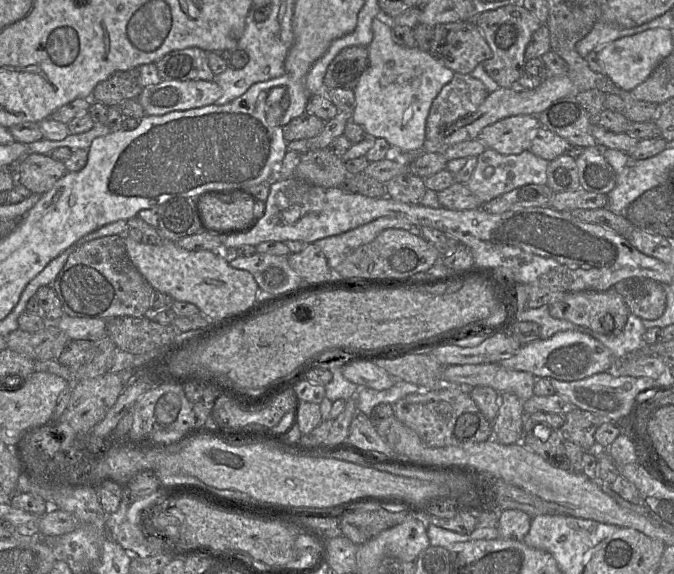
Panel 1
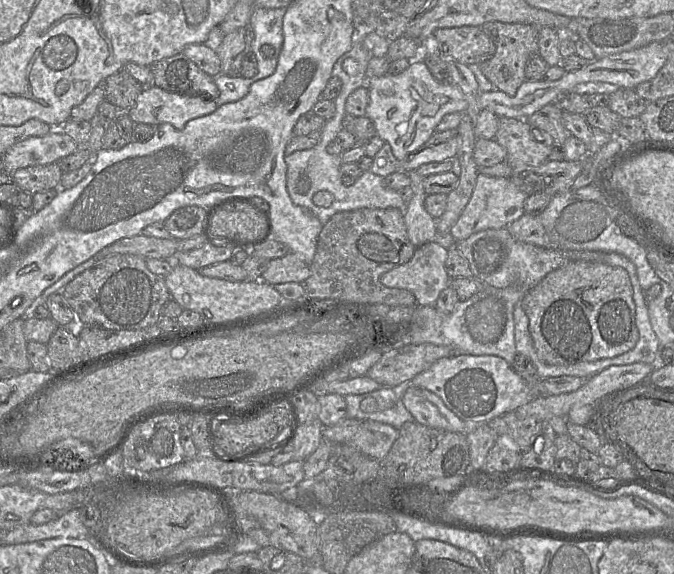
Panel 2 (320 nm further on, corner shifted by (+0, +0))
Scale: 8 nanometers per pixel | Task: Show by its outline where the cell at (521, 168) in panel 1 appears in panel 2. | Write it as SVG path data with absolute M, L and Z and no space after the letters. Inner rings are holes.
M479 173L468 204L450 230L453 239L457 242L480 231L507 227L525 214L524 203L527 197L528 195L521 191L510 178Z

